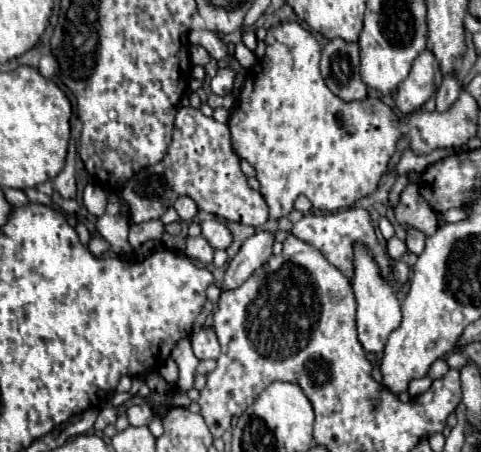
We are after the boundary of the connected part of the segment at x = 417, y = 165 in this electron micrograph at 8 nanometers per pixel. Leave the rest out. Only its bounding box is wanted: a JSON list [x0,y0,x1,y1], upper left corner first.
[396,148,450,174]

